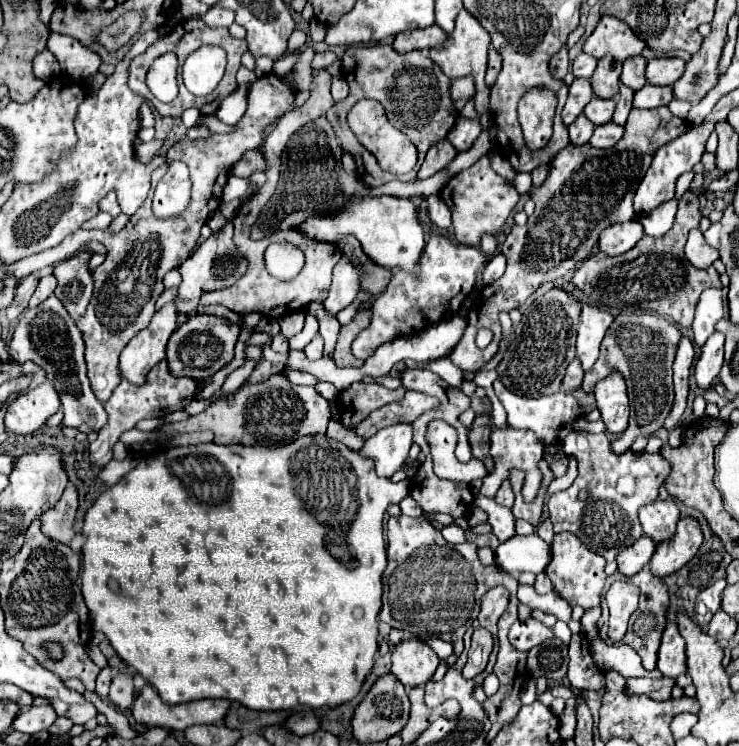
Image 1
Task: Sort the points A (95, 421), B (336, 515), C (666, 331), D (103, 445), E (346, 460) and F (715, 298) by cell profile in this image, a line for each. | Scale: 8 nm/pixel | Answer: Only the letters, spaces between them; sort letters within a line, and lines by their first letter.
A
B E
C
D
F

